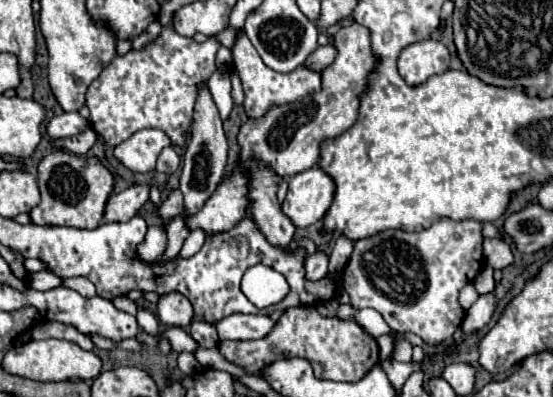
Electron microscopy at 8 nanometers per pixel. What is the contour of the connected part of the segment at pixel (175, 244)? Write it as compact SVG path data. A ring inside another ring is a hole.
M173 219L171 225L167 227L167 247L165 247L165 251L159 259L173 259L173 255L179 255L181 245L183 245L187 235L189 235L189 231L185 227L185 221L183 219Z

